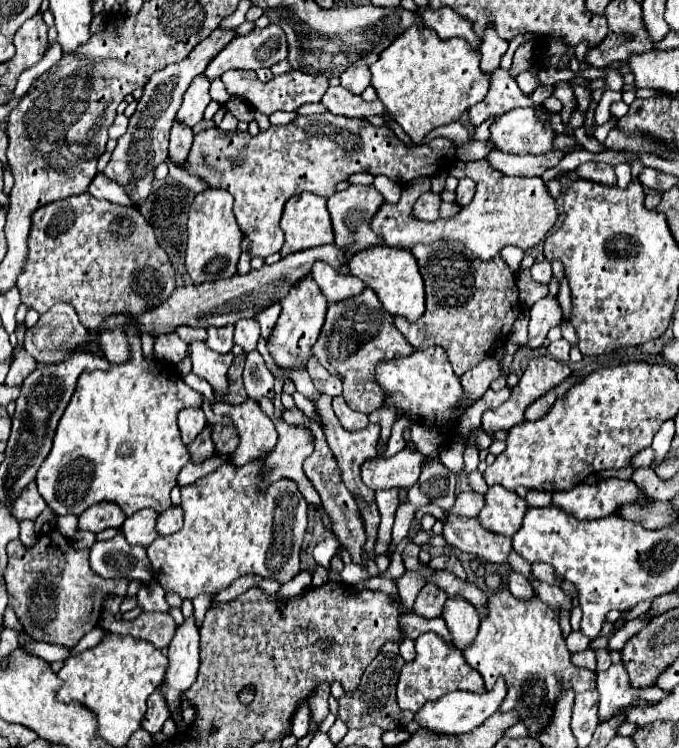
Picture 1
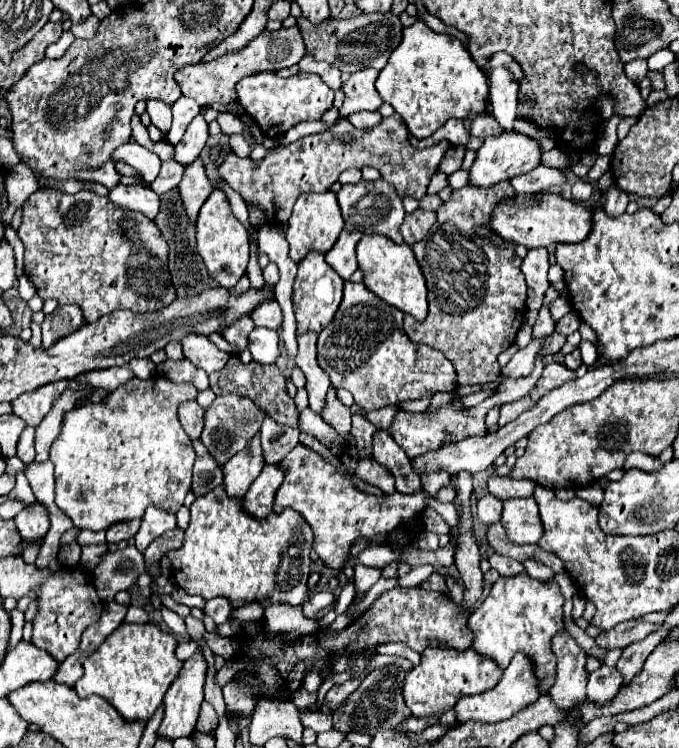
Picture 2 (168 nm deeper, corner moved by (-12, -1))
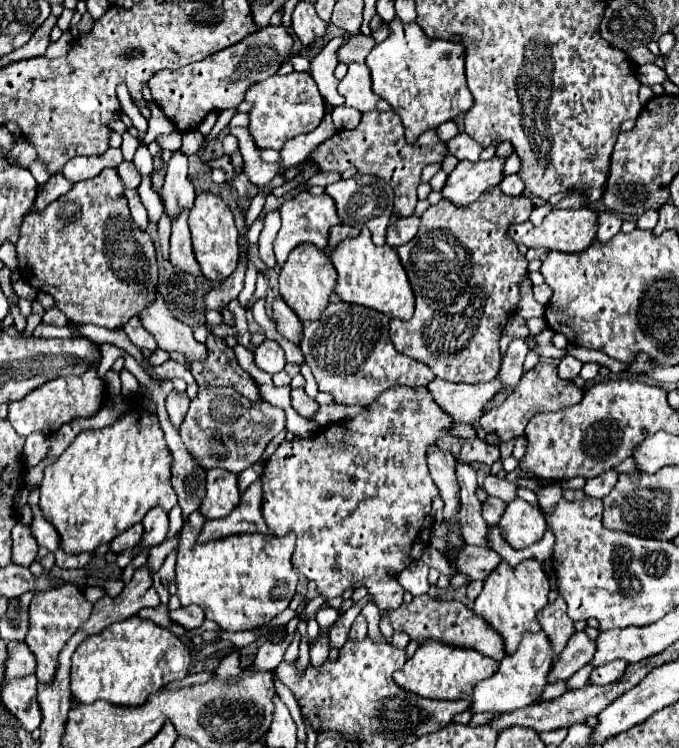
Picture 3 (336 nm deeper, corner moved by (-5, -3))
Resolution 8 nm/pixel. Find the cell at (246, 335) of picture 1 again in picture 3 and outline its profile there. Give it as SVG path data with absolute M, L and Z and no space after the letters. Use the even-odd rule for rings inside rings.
M265 338L257 348L255 348L255 364L269 372L269 374L277 374L283 370L285 366L285 354L283 354L283 348L275 342L275 340L269 340Z

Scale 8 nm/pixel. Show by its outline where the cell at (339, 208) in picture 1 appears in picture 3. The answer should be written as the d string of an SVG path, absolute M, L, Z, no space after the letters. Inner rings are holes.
M357 174L349 180L339 180L331 186L327 186L325 192L335 200L337 214L339 214L343 224L363 226L371 232L375 244L385 244L389 218L393 214L393 190L385 182L381 182L381 178L367 176L367 174Z

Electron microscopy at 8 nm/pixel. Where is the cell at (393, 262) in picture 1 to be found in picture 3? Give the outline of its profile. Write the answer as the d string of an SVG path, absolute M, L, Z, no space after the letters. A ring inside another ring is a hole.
M361 230L357 238L343 240L331 258L339 278L337 278L337 294L343 302L349 304L361 304L373 310L379 310L383 314L389 314L393 318L409 320L413 318L413 306L415 296L409 286L405 268L401 266L399 254L391 246L375 246L371 240L369 230Z

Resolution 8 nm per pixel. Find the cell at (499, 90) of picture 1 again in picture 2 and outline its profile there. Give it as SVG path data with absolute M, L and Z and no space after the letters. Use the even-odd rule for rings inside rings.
M492 114L476 116L470 128L470 136L476 136L476 138L488 138L488 136L500 136L500 134L502 134L500 124L496 124L496 118Z

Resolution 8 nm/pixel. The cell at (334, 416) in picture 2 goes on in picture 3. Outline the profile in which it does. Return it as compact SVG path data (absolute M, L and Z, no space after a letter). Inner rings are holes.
M299 388L299 406L293 406L293 408L295 408L301 416L305 416L305 418L313 418L313 416L317 414L317 410L319 410L319 404L317 404L317 400L309 398L303 388Z

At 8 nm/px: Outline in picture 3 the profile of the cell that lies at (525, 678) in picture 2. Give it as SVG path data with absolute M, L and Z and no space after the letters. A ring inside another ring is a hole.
M543 632L525 634L517 652L511 656L505 656L499 664L499 670L491 678L485 678L475 686L471 712L513 712L517 708L525 708L537 702L543 694L543 688L547 686L551 658L553 658L553 652Z

